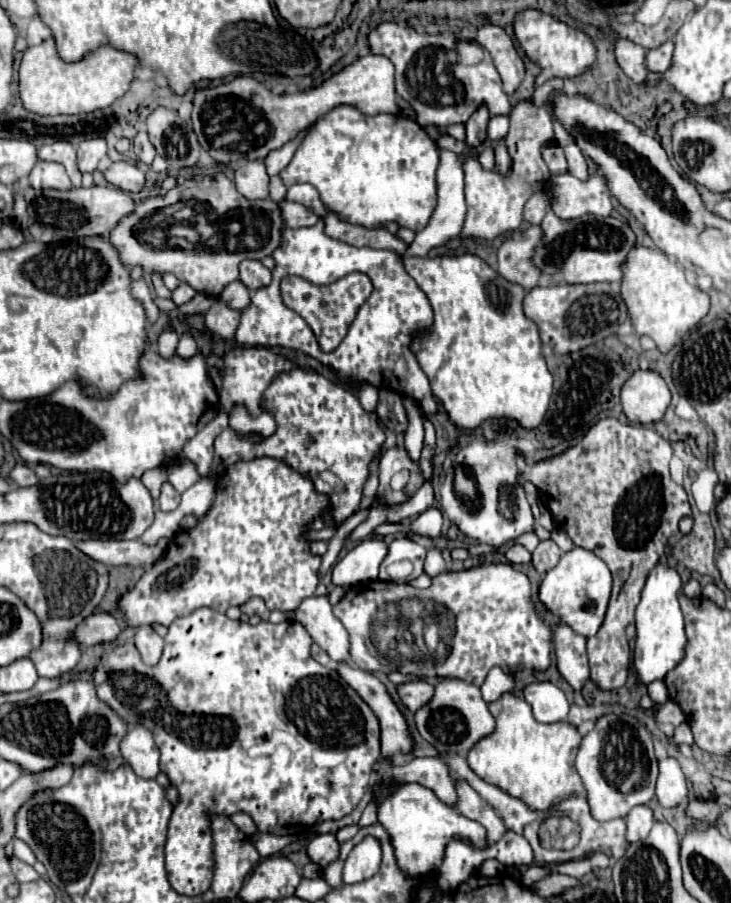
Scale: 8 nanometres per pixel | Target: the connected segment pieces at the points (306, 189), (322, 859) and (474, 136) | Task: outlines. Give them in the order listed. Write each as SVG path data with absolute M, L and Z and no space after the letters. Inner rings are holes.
M293 184L293 186L289 186L287 200L303 204L303 206L311 208L313 212L317 212L319 216L327 214L327 210L325 210L325 206L323 206L323 202L319 198L319 192L311 184Z
M317 834L311 840L311 844L307 848L307 854L309 854L311 862L319 864L321 868L327 868L333 860L337 860L339 844L337 844L333 834Z
M479 108L471 118L469 122L465 124L467 128L467 138L465 138L465 144L467 148L479 148L485 140L487 140L487 122L489 122L489 112L487 108Z

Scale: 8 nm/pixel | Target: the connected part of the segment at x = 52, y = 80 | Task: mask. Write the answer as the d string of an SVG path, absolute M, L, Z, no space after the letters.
M49 38L39 46L25 50L19 66L19 94L25 108L41 116L95 112L111 106L115 100L127 94L139 64L141 62L135 54L117 50L113 46L99 46L77 62L65 62L55 50L55 40Z

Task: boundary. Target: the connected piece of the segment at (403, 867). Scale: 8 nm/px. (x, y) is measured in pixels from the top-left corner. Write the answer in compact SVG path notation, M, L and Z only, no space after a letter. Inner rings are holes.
M405 784L397 788L397 792L393 792L385 804L379 804L379 824L387 830L395 850L397 866L407 878L417 878L425 872L437 872L439 864L443 862L445 846L453 838L465 840L473 850L487 848L487 830L479 822L455 812L445 802L437 800L433 790L421 784Z

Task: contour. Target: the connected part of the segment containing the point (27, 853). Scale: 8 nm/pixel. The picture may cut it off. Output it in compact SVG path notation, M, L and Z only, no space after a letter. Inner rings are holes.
M15 838L13 844L15 844L15 856L17 856L19 860L23 860L23 862L27 862L27 864L35 864L35 862L37 862L35 854L31 852L31 848L29 848L25 842L21 842L21 840Z

